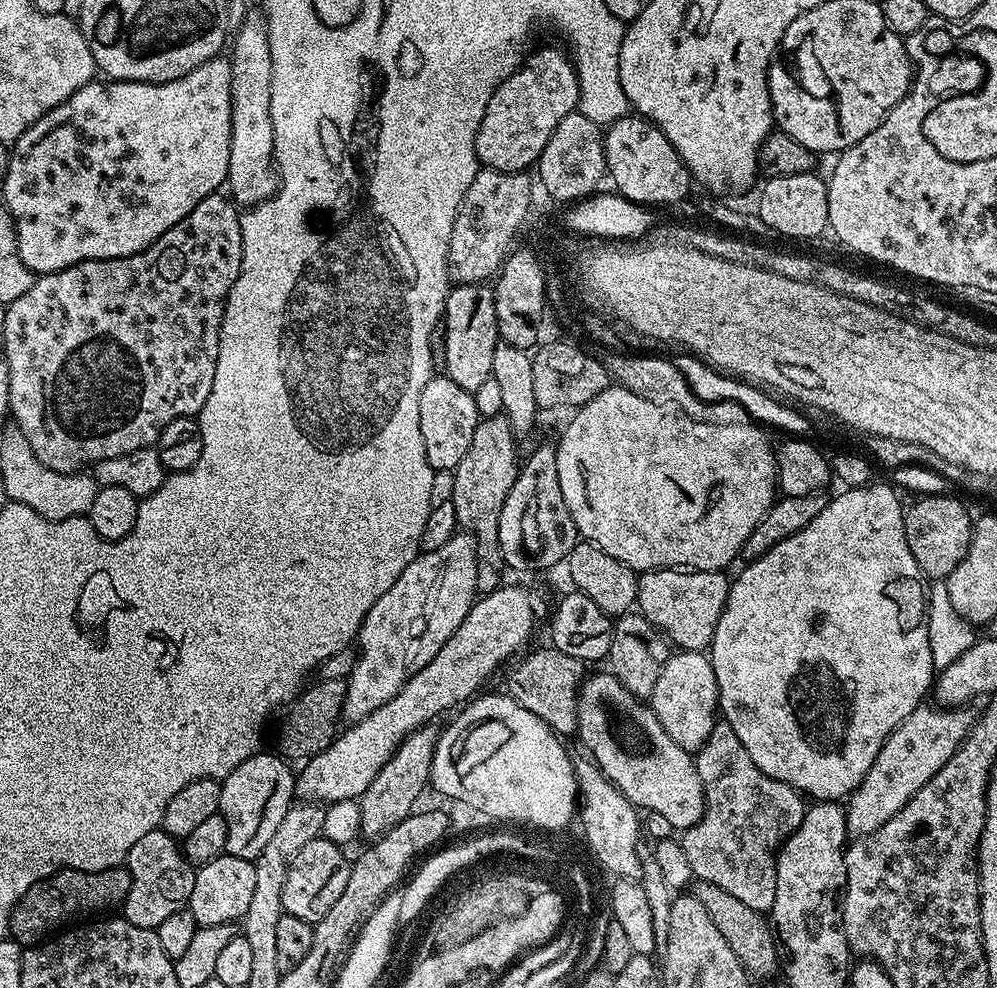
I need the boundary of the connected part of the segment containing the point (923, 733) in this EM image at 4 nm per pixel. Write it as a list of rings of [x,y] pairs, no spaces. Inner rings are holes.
[[[921,706],[915,708],[905,720],[882,742],[882,750],[878,750],[878,758],[874,758],[874,766],[866,770],[866,778],[851,796],[847,797],[844,813],[849,837],[865,836],[885,822],[890,822],[963,744],[976,723],[978,716],[971,707],[950,708],[947,706]]]

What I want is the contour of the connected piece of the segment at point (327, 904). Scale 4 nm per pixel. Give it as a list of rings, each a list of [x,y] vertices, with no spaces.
[[[323,838],[306,842],[306,846],[302,846],[302,850],[298,850],[298,854],[294,854],[294,858],[288,862],[286,886],[282,886],[284,911],[313,926],[322,918],[326,918],[350,878],[352,860],[344,857],[344,852],[345,849],[341,845]]]

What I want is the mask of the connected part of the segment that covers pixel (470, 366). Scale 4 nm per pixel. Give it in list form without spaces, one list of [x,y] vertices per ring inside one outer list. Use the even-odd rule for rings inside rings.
[[[483,283],[457,284],[444,300],[442,313],[442,335],[446,338],[446,358],[442,362],[443,371],[462,390],[474,393],[482,382],[492,379],[494,350],[500,340],[492,288]]]

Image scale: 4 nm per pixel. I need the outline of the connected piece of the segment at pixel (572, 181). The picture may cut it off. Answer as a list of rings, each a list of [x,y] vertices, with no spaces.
[[[579,110],[566,114],[566,118],[554,126],[554,134],[550,134],[550,142],[546,142],[534,168],[554,201],[587,199],[601,187],[600,179],[605,179],[608,170],[601,125],[590,122]]]

